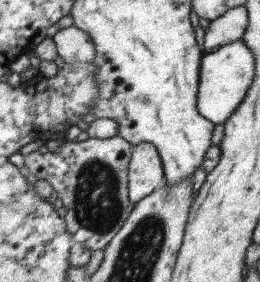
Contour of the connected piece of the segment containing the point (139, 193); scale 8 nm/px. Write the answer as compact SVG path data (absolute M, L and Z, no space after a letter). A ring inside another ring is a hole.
M143 142L133 146L128 171L128 196L135 205L165 182L161 156L154 145Z

